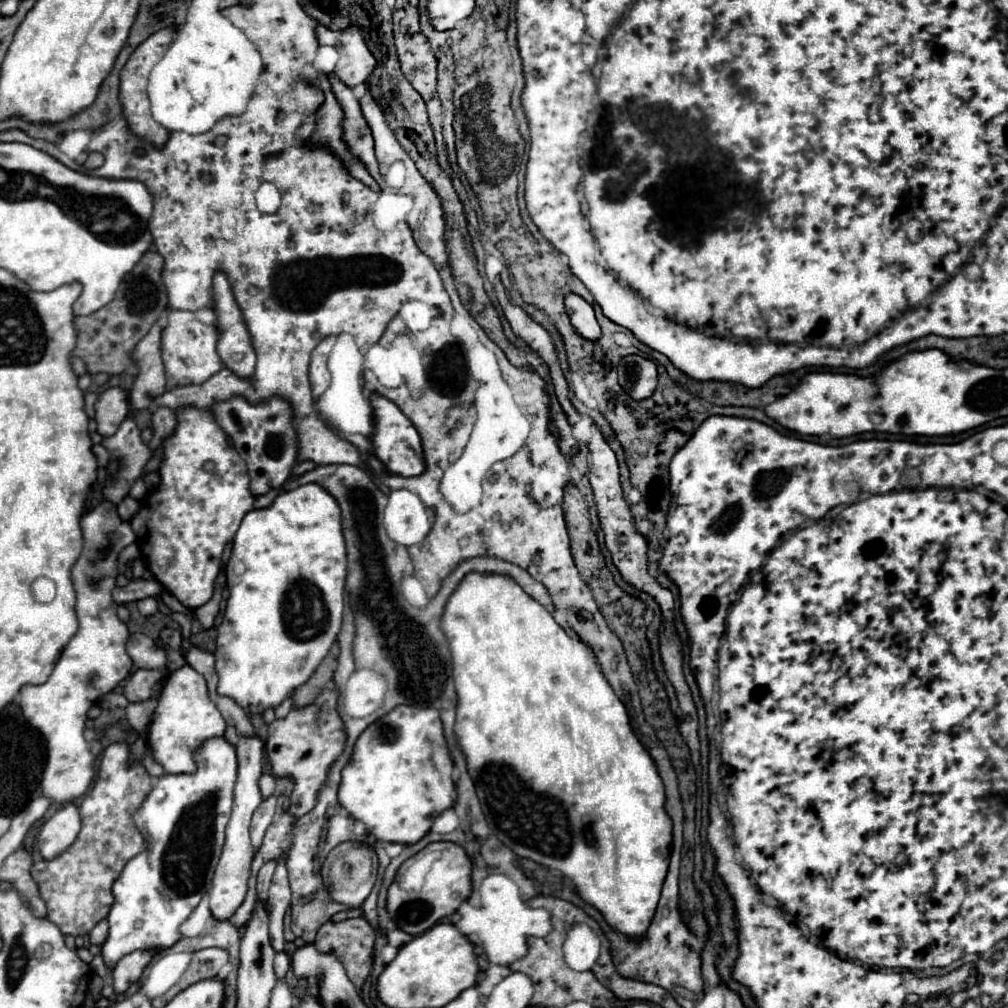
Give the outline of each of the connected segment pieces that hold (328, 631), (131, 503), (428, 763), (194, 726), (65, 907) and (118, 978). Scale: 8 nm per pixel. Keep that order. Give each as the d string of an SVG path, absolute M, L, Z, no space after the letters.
M307 484L299 486L289 492L281 492L271 506L261 508L261 510L251 510L243 516L239 530L233 538L233 550L231 558L227 562L227 586L229 586L229 598L227 598L227 608L225 608L225 618L221 626L217 628L217 648L215 648L215 670L219 676L217 684L217 694L219 696L229 696L235 700L249 716L251 714L263 714L267 708L277 708L295 688L305 684L315 668L321 664L321 660L327 656L329 648L333 646L339 628L341 628L341 614L343 614L343 588L345 588L345 576L347 576L347 556L345 556L345 540L341 532L341 514L339 514L339 504L327 490L323 490L319 484Z
M131 496L123 498L123 502L117 506L119 518L121 518L121 520L125 520L125 522L129 522L129 520L135 516L135 512L139 510L139 506L141 506L141 502L139 502L139 500L135 500L135 498L131 498Z
M397 706L389 714L367 726L365 732L357 738L353 756L349 764L341 770L341 784L337 796L339 804L355 820L363 822L367 832L373 834L377 840L415 844L429 832L435 816L453 806L455 784L451 772L453 760L443 738L443 724L439 722L439 712L419 706Z
M189 664L171 672L161 688L157 708L153 712L153 720L147 730L147 744L153 752L153 760L163 766L165 774L193 774L197 764L193 760L193 752L209 738L223 736L227 724L217 710L217 706L209 700L207 682L203 674L193 670Z
M111 744L101 758L95 784L79 806L81 832L77 840L59 858L33 864L31 876L47 904L47 918L51 918L63 934L89 934L91 928L109 914L113 882L125 864L147 848L143 834L133 822L133 812L143 804L149 790L149 774L141 762L131 762L129 744Z
M153 950L131 952L119 960L113 970L113 990L115 994L123 994L133 982L137 982L145 970L145 966L155 958Z

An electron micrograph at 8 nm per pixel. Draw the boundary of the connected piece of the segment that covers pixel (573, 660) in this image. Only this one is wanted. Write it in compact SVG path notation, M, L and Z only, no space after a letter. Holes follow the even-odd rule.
M469 572L459 582L459 586L453 590L453 594L449 596L445 604L445 610L441 616L441 630L451 650L453 684L457 692L455 738L457 738L461 752L465 754L467 770L477 786L477 796L481 800L481 808L483 808L489 828L517 856L529 858L537 864L545 864L547 868L555 868L561 874L569 876L573 884L577 886L579 896L591 906L595 906L597 910L601 910L605 920L611 922L615 930L623 934L643 934L643 930L647 930L655 914L655 906L659 902L661 886L663 886L667 866L669 866L667 848L671 846L671 818L667 818L667 812L663 810L663 782L659 782L655 762L651 762L651 756L635 738L629 726L627 710L621 704L621 700L615 696L605 676L601 674L601 666L595 658L595 652L583 640L571 638L539 602L535 602L529 594L525 594L523 588L505 574ZM507 766L513 768L521 780L507 778ZM523 782L537 794L523 794Z

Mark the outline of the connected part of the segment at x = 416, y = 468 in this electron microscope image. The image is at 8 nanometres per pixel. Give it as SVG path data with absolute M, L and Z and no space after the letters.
M371 394L371 406L373 406L373 450L375 456L383 462L385 468L389 468L391 474L399 474L405 478L419 476L425 470L425 460L423 460L423 448L421 448L421 438L411 424L411 420L385 396L381 394Z

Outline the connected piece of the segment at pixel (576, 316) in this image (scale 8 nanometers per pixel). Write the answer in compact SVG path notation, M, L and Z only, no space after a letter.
M569 294L565 298L565 308L567 308L567 314L571 318L571 324L573 328L577 330L577 334L585 340L599 340L601 338L601 328L595 320L595 314L593 314L593 306L587 304L583 298L579 298L577 294Z

